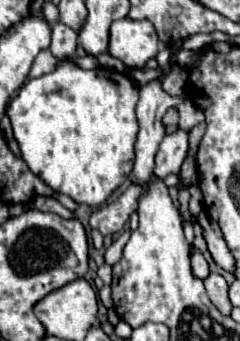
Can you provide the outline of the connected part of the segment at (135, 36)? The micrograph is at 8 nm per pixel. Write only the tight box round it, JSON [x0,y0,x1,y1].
[107,17,161,67]

